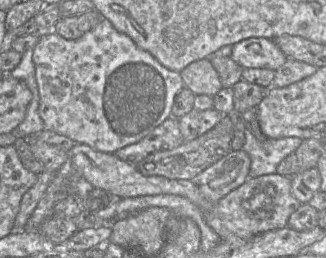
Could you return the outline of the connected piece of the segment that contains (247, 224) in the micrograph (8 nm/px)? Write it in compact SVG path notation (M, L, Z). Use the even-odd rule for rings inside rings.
M278 173L248 178L203 215L207 224L221 237L249 239L257 234L288 226L291 214L301 205L291 192L291 178Z

